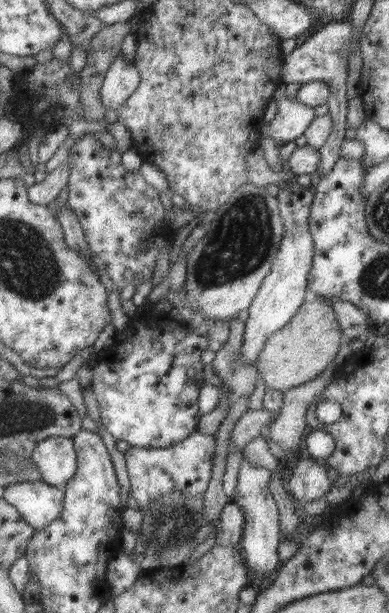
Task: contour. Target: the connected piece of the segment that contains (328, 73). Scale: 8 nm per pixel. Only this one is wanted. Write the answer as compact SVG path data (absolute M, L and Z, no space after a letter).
M349 21L325 22L317 32L306 38L303 44L299 44L290 55L282 56L283 64L281 76L281 85L289 83L309 83L312 81L325 82L329 86L330 99L325 102L328 108L328 115L332 118L332 129L326 142L318 149L319 162L316 173L319 178L326 176L332 169L333 164L339 158L340 148L345 141L345 122L346 122L346 98L345 82L347 77L347 53L354 47L359 46L361 30L358 34Z

